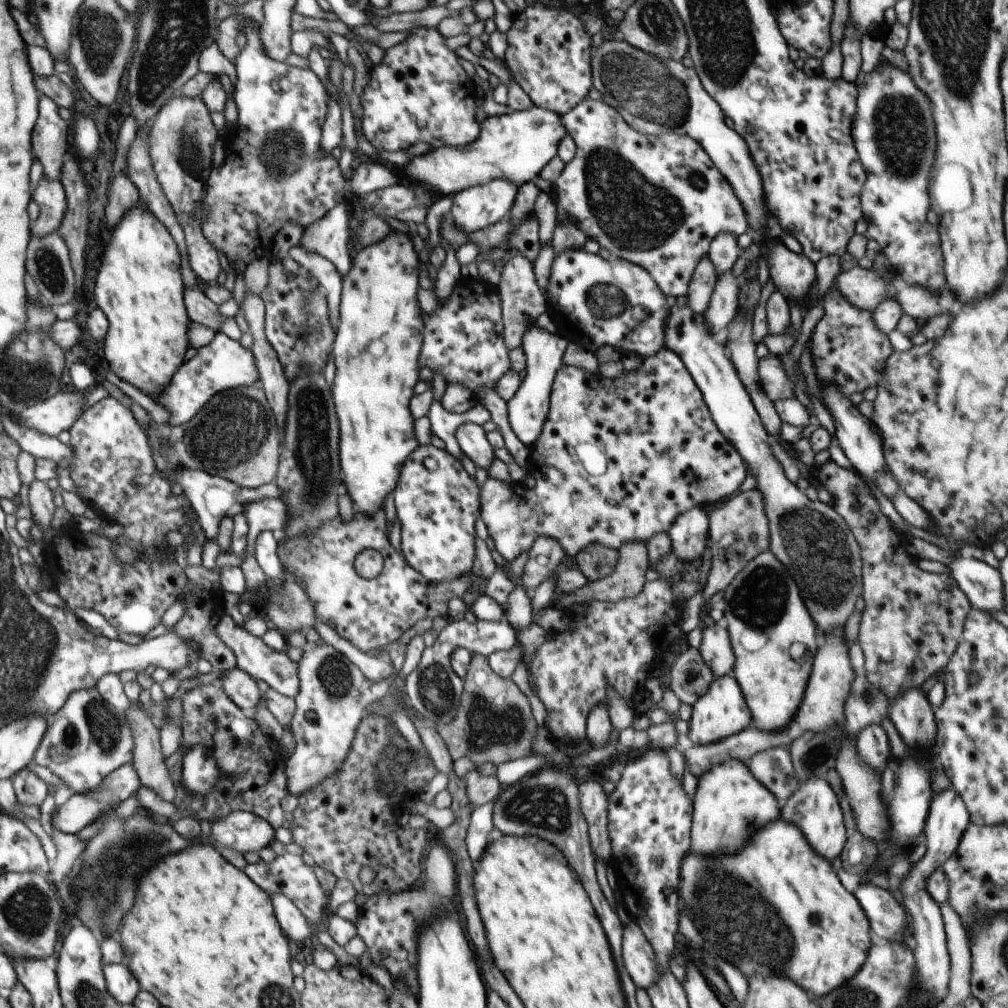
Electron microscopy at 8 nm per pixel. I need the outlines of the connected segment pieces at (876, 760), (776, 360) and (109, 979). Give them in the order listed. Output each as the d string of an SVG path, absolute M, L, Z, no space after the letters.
M872 724L872 726L866 726L860 734L858 734L858 750L860 750L860 756L866 760L866 764L870 764L874 770L882 772L888 758L890 758L890 744L888 744L888 736L886 732Z
M770 352L759 360L759 383L763 391L773 400L791 399L795 390L791 378L785 373L785 368L778 355Z
M104 964L107 989L122 1004L133 1004L136 995L142 990L138 979L126 964Z

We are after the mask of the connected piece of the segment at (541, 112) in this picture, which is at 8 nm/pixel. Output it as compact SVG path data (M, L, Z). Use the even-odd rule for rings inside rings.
M542 107L525 111L508 112L506 115L486 117L480 123L478 138L463 147L438 147L423 155L410 158L402 175L419 184L430 184L445 196L475 186L504 179L519 187L539 176L540 171L557 155L560 140L567 132L560 115Z

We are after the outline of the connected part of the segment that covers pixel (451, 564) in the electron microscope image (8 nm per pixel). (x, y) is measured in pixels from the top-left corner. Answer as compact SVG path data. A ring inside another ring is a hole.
M418 445L410 456L406 458L404 464L402 464L402 468L400 469L400 476L398 477L396 486L392 491L392 496L394 496L396 514L398 516L398 520L401 522L401 550L406 562L417 570L423 577L426 577L430 582L440 582L440 581L452 581L453 578L461 577L462 575L468 574L471 571L474 571L477 568L477 558L476 552L474 551L474 542L476 542L476 531L474 529L474 523L476 520L482 516L481 512L481 502L479 499L479 488L476 480L468 475L468 472L464 469L462 463L454 458L448 451L438 449L434 447L434 445ZM428 456L436 459L438 463L438 468L436 470L428 470L428 468L424 467L424 458L428 458Z

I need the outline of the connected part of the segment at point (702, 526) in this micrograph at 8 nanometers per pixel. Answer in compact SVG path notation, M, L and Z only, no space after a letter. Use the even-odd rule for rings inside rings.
M696 507L681 514L668 534L673 553L683 563L694 563L702 559L709 544L708 508Z

